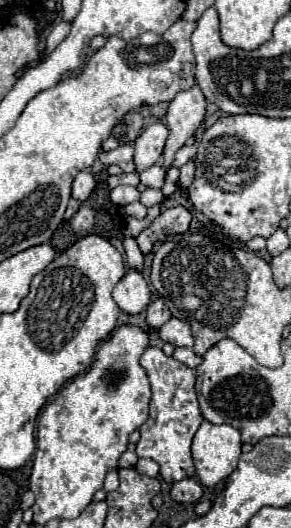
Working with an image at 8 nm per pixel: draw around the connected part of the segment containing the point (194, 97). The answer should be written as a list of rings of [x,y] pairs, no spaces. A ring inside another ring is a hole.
[[[198,85],[186,89],[186,91],[180,91],[172,99],[168,113],[166,113],[166,125],[170,129],[170,135],[168,135],[168,141],[164,147],[164,155],[162,155],[166,171],[172,167],[176,151],[200,127],[204,113],[206,113],[206,99]]]

